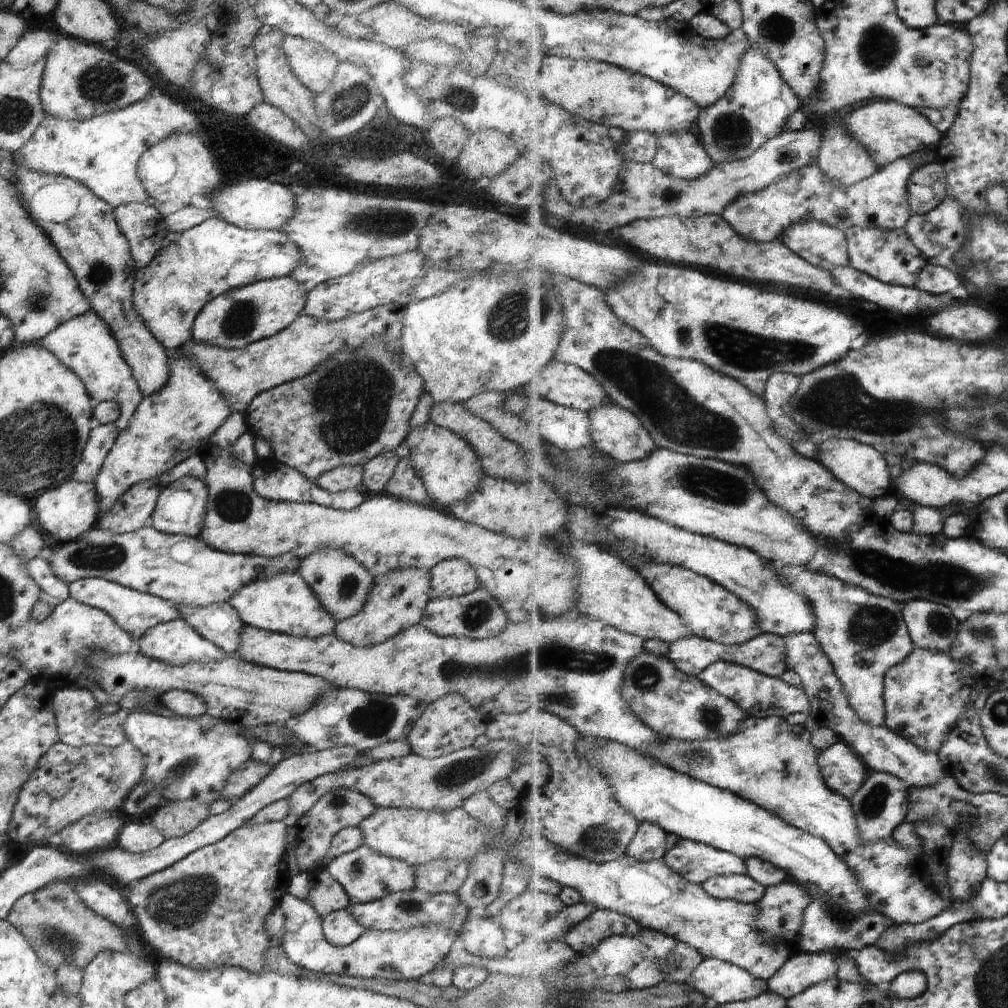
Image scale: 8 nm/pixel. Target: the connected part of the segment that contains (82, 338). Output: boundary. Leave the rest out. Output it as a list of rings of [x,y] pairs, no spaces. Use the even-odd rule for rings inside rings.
[[[91,308],[88,312],[63,322],[41,338],[38,344],[49,350],[68,370],[72,370],[80,378],[90,398],[116,401],[120,405],[120,416],[115,422],[116,428],[119,432],[127,429],[144,394],[134,380],[131,368],[121,355],[118,341],[94,309]]]

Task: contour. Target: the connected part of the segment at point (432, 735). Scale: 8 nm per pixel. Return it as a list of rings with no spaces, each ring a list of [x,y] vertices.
[[[456,693],[444,695],[427,704],[426,710],[417,718],[406,741],[412,753],[427,759],[438,758],[451,752],[472,747],[474,741],[485,734],[488,721],[468,704],[464,696]]]

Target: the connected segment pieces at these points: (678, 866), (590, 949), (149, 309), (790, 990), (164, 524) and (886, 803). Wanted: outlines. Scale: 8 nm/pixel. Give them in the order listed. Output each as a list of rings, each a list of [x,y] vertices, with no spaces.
[[[672,833],[664,859],[674,870],[698,884],[715,876],[749,874],[747,859],[740,855]]]
[[[596,909],[584,922],[577,924],[567,936],[567,943],[581,956],[595,953],[611,936],[635,937],[641,933],[641,924],[631,916],[606,909]]]
[[[212,217],[183,233],[166,233],[160,250],[149,266],[141,271],[135,270],[132,302],[144,326],[166,350],[180,349],[192,340],[192,325],[205,304],[229,289],[245,287],[266,279],[288,277],[299,265],[300,255],[297,246],[281,230],[246,230]]]
[[[799,950],[794,951],[793,955],[786,965],[780,969],[780,972],[769,981],[770,990],[784,995],[788,1000],[802,994],[805,990],[819,985],[825,980],[837,976],[838,965],[836,957],[832,953],[806,953]]]
[[[182,477],[176,479],[176,481],[167,487],[161,488],[160,491],[161,494],[150,516],[149,525],[167,535],[198,537],[204,526],[209,497],[209,488],[205,479],[199,477]]]
[[[875,771],[872,778],[867,778],[863,788],[852,799],[858,812],[860,836],[864,842],[879,843],[894,838],[896,829],[904,824],[909,815],[909,788],[909,782],[890,773]]]

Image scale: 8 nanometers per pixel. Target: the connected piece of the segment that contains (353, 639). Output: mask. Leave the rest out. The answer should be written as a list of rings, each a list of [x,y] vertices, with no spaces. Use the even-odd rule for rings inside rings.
[[[404,568],[374,578],[374,586],[364,608],[357,615],[342,622],[338,621],[334,634],[352,646],[371,647],[395,637],[408,627],[418,625],[426,605],[432,599],[430,581],[429,571]]]

